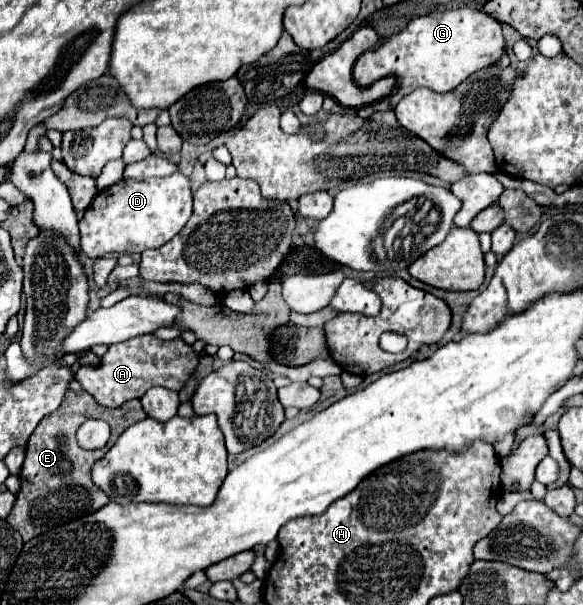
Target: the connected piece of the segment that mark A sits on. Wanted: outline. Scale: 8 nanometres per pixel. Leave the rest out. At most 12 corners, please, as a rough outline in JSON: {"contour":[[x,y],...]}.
{"contour":[[139,335],[79,367],[103,407],[151,387],[179,391],[199,355],[183,339]]}

